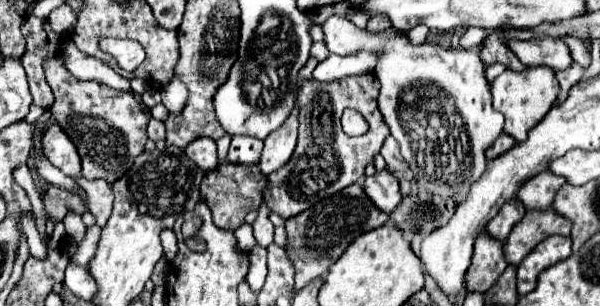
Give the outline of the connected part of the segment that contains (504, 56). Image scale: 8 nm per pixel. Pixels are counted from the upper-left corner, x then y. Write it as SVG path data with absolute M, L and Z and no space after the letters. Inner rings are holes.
M494 31L494 33L488 35L488 39L484 41L484 49L480 53L480 59L486 65L502 63L506 69L512 69L512 71L526 69L520 60L512 52L509 52L509 49L504 45L502 31Z

